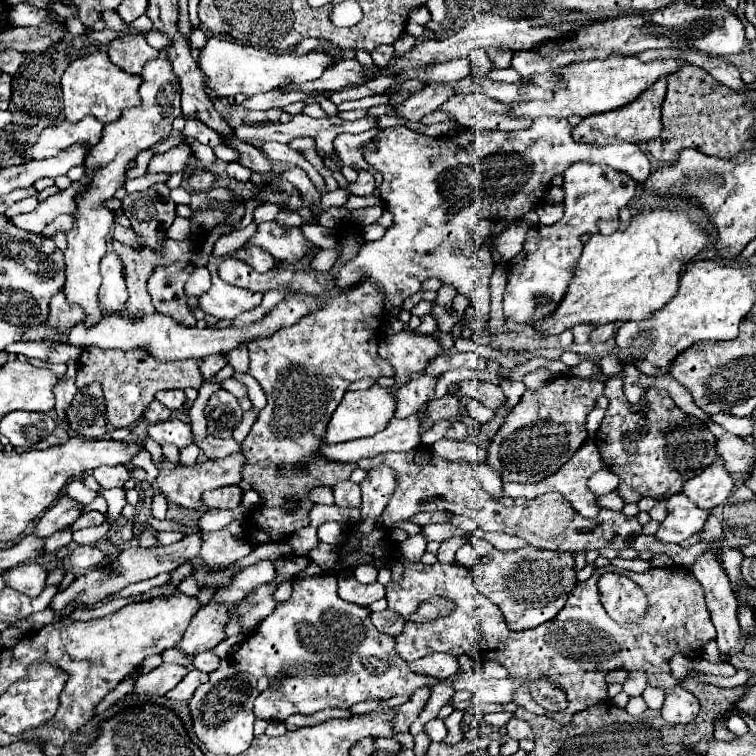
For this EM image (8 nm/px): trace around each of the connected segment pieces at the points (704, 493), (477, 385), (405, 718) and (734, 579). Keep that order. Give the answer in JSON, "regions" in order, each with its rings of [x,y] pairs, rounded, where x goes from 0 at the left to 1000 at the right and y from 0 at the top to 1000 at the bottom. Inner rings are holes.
{"regions":[[[[947,608],[926,630],[907,638],[902,651],[929,675],[942,675],[952,667],[960,667],[968,648],[971,648],[968,630],[958,622],[955,611]]],[[[608,505],[608,524],[624,524],[630,529],[635,529],[640,537],[656,542],[661,534],[667,534],[669,524],[661,516],[659,508],[648,508],[648,505]]],[[[556,910],[556,913],[548,915],[548,921],[537,931],[521,937],[521,942],[524,942],[521,944],[521,968],[524,971],[540,968],[540,960],[553,950],[553,944],[561,937],[566,921],[569,921],[569,910]]],[[[955,725],[955,730],[952,730],[952,741],[955,741],[958,754],[960,754],[963,762],[966,762],[968,778],[974,778],[974,772],[984,770],[984,767],[981,767],[981,759],[979,759],[979,743],[984,741],[981,730],[968,728],[968,725]]]]}

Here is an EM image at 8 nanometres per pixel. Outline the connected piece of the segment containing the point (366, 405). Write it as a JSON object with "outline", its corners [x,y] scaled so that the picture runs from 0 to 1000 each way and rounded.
{"outline":[[[489,511],[487,516],[460,516],[447,534],[447,542],[442,545],[442,553],[434,561],[431,582],[471,582],[479,577],[495,577],[497,571],[505,571],[524,542],[524,513],[505,513],[505,511]]]}

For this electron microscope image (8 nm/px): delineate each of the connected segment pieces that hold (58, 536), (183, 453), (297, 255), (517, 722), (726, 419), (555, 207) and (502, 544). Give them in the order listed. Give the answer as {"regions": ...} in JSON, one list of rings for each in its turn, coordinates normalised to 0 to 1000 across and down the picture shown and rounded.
{"regions":[[[[90,696],[90,698],[85,698],[82,704],[77,701],[74,706],[69,706],[63,714],[61,714],[61,728],[63,728],[63,733],[66,730],[74,730],[74,728],[79,728],[79,725],[85,725],[85,722],[90,722],[95,717],[95,698]]],[[[259,587],[246,590],[246,595],[238,595],[238,611],[246,614],[246,616],[254,616],[259,611],[259,603],[262,603],[262,590]]],[[[365,294],[341,296],[341,307],[331,320],[349,328],[370,347],[397,347],[418,333],[418,323],[405,317],[397,302],[373,302]]],[[[677,950],[672,958],[669,958],[669,966],[672,966],[672,974],[677,979],[690,979],[690,976],[706,976],[706,968],[704,963],[698,960],[698,955],[688,952],[688,950]]],[[[947,548],[942,550],[942,556],[947,561],[952,561],[960,571],[971,574],[971,577],[992,577],[995,574],[995,563],[997,558],[987,550],[987,553],[974,553],[974,550],[966,550],[966,548]]],[[[714,270],[709,275],[717,296],[733,296],[733,294],[738,294],[743,288],[743,278],[746,278],[743,270]]],[[[643,704],[640,712],[659,728],[683,728],[696,722],[696,717],[685,709],[675,709],[675,706],[664,706],[664,704]]]]}

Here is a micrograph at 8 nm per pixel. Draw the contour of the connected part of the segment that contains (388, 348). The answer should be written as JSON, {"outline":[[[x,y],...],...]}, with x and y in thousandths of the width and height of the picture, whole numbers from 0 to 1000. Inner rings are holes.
{"outline":[[[542,437],[508,444],[500,452],[500,468],[513,476],[524,489],[524,511],[540,505],[540,492],[561,489],[569,476],[587,466],[590,463],[571,442],[550,442]]]}

